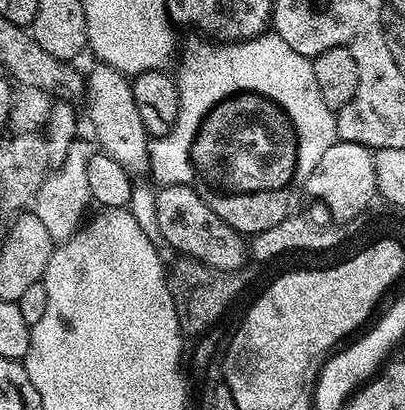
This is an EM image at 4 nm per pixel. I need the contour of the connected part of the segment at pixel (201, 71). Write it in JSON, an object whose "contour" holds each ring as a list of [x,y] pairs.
{"contour":[[[263,33],[243,43],[202,42],[206,43],[187,45],[186,56],[176,70],[180,109],[170,132],[151,142],[149,178],[154,178],[158,187],[193,184],[196,174],[190,154],[193,139],[206,115],[223,99],[239,92],[254,92],[278,103],[290,118],[300,144],[294,176],[305,181],[338,139],[338,121],[335,112],[324,105],[324,97],[320,97],[313,62],[291,49],[284,37],[273,33]]]}

